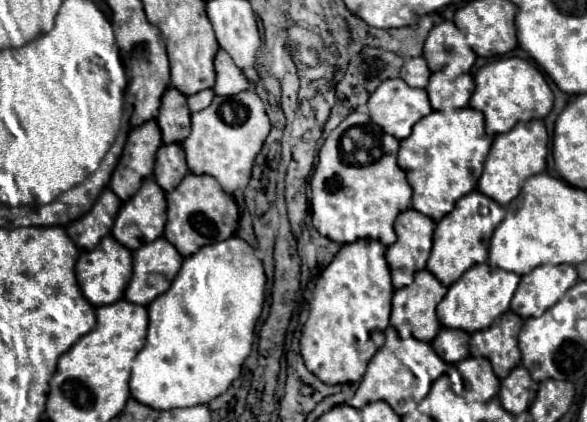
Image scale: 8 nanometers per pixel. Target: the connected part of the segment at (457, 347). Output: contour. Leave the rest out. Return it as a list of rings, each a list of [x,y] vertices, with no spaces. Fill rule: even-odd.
[[[443,327],[435,341],[431,341],[431,347],[435,349],[435,353],[439,357],[443,357],[443,361],[447,361],[449,365],[467,359],[469,357],[469,333],[461,331],[461,329],[447,329]]]

